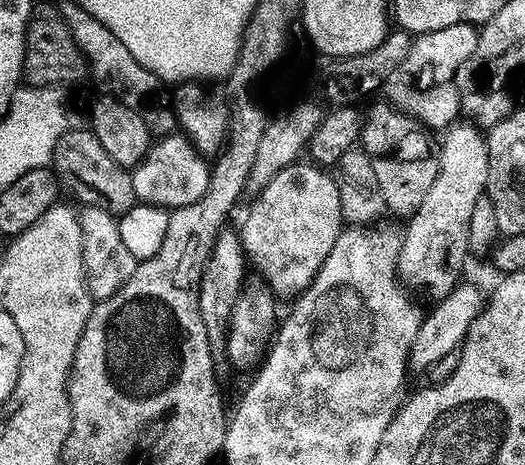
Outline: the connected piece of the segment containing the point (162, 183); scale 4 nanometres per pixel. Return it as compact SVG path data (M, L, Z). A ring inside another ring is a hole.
M183 133L161 135L149 146L138 166L131 168L137 200L151 207L175 209L194 205L208 191L212 169L206 156Z

